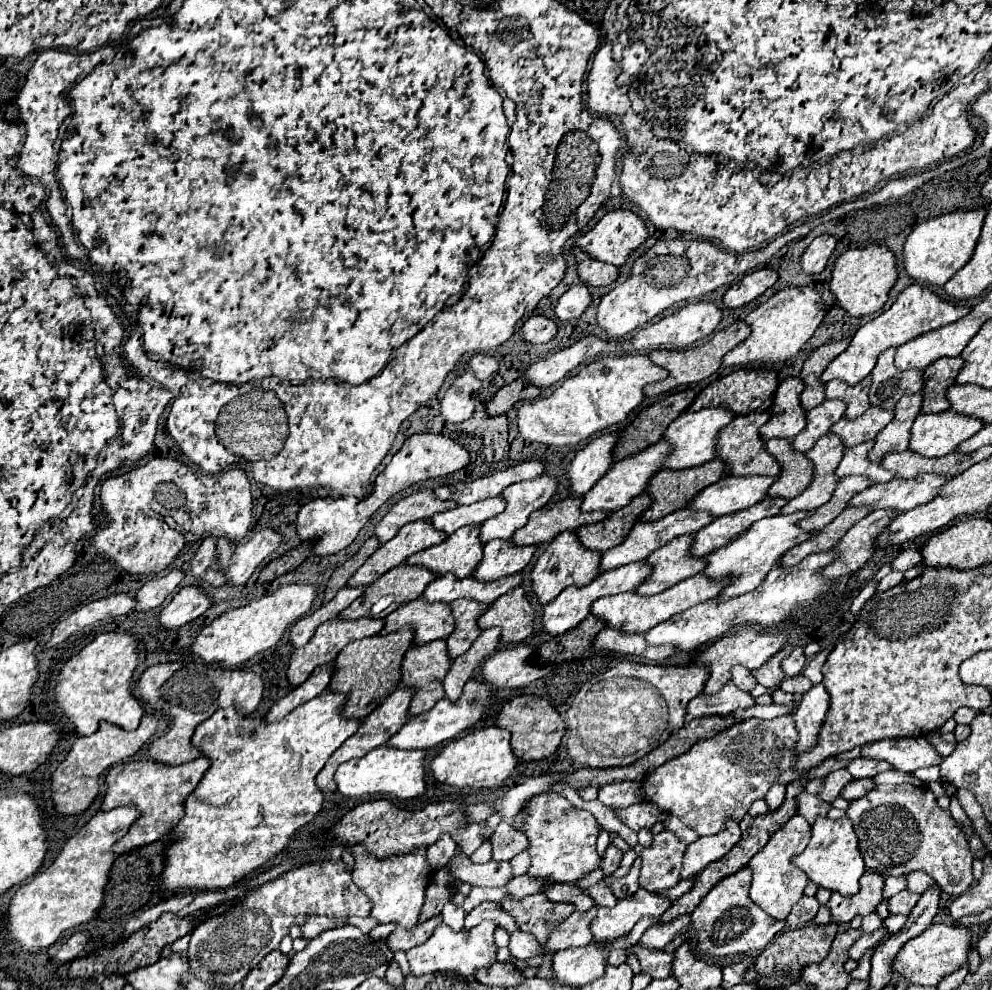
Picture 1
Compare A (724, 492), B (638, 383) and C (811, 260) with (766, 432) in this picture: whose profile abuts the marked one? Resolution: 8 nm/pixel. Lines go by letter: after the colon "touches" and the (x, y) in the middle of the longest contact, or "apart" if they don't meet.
A: apart
B: apart
C: apart

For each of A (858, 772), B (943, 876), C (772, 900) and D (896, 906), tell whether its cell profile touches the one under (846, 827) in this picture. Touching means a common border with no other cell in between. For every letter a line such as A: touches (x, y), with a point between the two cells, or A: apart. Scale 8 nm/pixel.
A: apart
B: touches (857, 840)
C: touches (798, 854)
D: apart

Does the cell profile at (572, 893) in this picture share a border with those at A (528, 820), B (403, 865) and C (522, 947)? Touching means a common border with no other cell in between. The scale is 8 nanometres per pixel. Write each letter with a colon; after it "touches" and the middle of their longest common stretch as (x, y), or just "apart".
A: touches (564, 882)
B: apart
C: apart

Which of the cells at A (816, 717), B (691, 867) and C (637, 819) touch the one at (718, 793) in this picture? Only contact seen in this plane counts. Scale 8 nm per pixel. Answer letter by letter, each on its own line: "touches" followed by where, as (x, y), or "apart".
A: touches (798, 735)
B: touches (721, 830)
C: touches (656, 805)

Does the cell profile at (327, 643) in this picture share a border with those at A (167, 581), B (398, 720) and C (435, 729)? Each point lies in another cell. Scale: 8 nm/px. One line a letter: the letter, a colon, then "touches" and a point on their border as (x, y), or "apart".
A: apart
B: apart
C: apart

